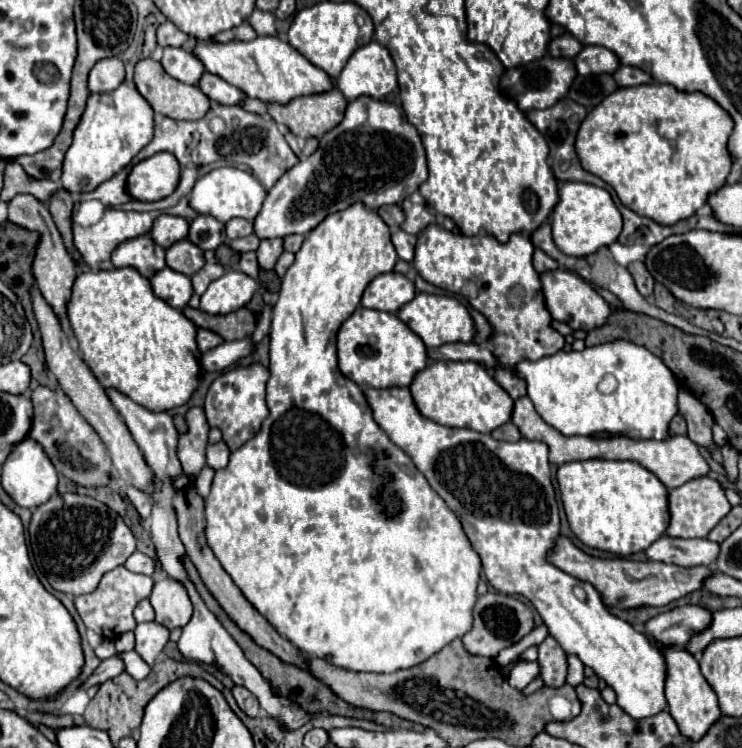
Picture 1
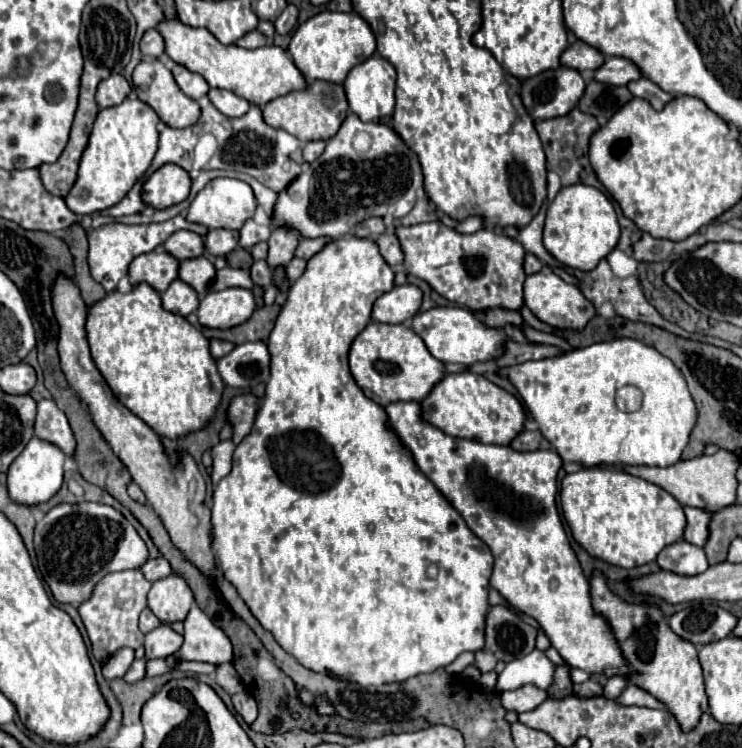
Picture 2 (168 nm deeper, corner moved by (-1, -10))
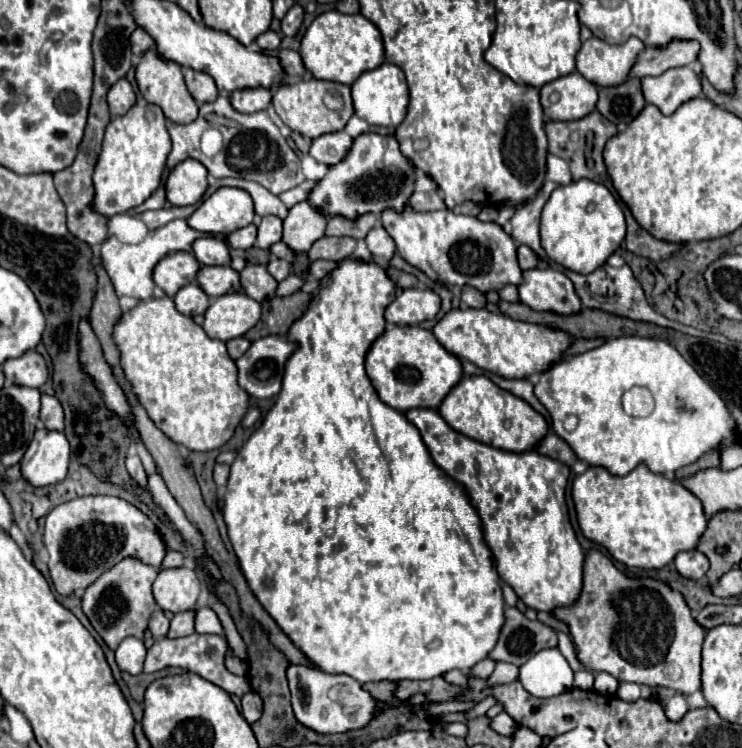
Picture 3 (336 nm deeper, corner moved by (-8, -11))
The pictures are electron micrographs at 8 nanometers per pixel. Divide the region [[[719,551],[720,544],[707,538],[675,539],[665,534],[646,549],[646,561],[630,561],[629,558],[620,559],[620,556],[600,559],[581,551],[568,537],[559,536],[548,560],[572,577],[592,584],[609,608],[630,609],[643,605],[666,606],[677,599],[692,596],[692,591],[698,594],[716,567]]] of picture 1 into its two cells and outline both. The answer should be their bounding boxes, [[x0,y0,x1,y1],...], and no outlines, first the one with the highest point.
[[645,535,720,567],[548,536,713,609]]

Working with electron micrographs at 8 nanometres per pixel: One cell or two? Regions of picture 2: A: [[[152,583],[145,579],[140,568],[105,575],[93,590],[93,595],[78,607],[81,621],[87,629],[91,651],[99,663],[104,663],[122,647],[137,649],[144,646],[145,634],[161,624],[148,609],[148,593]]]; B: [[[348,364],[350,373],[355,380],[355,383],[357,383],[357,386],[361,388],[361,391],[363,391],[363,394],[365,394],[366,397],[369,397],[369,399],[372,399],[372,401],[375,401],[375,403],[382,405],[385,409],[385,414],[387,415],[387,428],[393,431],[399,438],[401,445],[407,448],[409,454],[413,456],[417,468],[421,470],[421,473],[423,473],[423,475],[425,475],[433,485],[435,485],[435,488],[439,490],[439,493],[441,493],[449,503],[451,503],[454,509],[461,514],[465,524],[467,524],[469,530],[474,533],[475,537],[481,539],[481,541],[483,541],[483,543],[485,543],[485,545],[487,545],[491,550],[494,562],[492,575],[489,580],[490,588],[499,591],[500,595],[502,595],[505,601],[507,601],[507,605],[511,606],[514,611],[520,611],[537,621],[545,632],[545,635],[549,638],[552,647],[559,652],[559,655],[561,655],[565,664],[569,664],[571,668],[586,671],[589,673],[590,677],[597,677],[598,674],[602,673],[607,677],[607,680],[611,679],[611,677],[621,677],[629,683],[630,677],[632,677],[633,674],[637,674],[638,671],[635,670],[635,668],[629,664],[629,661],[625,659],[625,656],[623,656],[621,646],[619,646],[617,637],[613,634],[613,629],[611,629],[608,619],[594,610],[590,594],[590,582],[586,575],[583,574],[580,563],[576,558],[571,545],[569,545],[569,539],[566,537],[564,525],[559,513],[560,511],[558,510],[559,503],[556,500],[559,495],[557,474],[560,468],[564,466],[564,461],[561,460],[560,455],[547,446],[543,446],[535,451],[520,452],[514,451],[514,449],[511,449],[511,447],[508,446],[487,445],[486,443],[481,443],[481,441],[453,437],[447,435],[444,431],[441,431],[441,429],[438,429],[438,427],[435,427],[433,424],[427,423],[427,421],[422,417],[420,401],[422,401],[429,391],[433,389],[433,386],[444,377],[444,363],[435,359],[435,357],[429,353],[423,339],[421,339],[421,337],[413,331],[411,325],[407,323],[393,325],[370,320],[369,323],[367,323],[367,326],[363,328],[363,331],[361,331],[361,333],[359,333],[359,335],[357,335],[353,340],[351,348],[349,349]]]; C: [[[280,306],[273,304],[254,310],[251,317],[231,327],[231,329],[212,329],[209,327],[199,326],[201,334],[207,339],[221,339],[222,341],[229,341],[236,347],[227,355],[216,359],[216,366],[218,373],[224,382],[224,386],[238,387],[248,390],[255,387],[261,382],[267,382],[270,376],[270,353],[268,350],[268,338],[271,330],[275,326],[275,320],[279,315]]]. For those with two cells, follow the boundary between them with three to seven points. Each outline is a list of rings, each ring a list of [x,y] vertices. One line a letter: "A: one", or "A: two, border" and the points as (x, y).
A: two, border (147, 608), (140, 613), (137, 619), (138, 628), (144, 634)
B: two, border (419, 402), (415, 400), (398, 400), (389, 402), (384, 408)
C: two, border (266, 343), (263, 340), (254, 340), (241, 342), (236, 346)

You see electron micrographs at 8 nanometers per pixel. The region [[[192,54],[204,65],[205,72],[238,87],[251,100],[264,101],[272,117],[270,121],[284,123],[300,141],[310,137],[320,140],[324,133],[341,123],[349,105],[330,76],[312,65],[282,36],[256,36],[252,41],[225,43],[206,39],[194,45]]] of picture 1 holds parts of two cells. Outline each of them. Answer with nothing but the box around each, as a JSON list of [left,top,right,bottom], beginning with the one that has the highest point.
[[192,35,334,104],[265,85,349,141]]

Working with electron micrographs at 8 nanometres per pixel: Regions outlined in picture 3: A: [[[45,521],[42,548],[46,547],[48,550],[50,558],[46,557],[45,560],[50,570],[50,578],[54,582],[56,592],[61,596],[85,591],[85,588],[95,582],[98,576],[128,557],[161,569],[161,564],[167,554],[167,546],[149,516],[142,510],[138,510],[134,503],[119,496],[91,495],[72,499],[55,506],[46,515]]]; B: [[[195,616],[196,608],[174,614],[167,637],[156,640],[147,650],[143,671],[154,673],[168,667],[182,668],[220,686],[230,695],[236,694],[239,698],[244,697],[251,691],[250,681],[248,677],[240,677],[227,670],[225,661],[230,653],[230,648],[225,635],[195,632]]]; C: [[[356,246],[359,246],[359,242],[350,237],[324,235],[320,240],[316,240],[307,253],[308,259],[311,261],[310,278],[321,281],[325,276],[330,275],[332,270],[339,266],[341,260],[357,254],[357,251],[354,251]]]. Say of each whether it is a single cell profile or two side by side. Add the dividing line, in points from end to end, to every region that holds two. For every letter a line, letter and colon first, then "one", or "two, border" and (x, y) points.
A: one
B: two, border (194, 632), (180, 637), (167, 637)
C: two, border (311, 261), (323, 258), (335, 260), (338, 263)

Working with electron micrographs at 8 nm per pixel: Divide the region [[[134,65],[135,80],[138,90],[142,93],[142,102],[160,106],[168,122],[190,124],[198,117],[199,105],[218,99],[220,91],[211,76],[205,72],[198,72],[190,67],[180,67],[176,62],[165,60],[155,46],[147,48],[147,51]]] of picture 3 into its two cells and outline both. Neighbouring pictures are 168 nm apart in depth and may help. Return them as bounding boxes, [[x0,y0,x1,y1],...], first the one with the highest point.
[[135,46,199,124],[181,67,219,105]]

